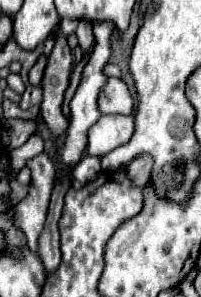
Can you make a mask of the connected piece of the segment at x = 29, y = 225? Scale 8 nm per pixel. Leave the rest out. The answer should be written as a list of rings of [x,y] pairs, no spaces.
[[[46,153],[26,161],[26,167],[30,169],[30,189],[26,199],[16,205],[16,227],[26,235],[28,249],[36,253],[36,243],[46,219],[56,167]]]

